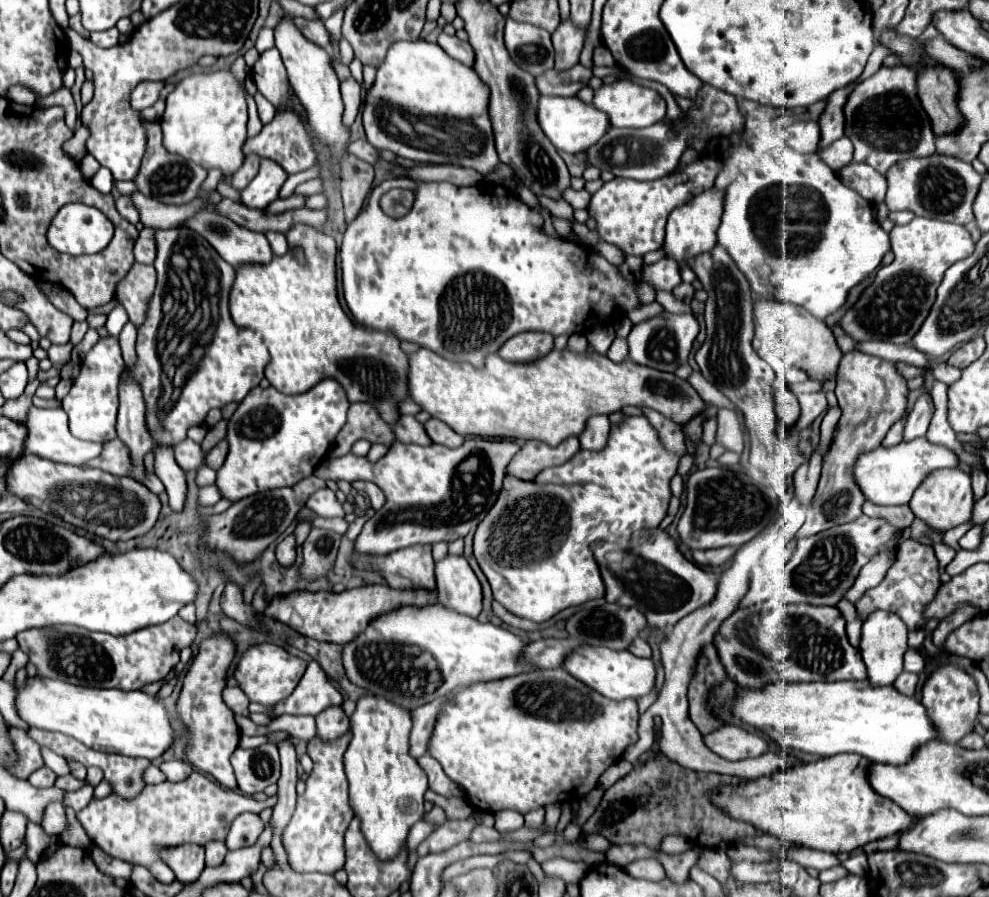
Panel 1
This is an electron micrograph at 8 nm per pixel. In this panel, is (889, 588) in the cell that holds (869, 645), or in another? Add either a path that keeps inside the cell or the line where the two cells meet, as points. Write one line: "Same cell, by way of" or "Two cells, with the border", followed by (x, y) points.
Two cells, with the border (863, 620), (866, 620), (868, 615), (872, 614), (872, 611), (892, 611), (892, 613), (899, 615), (900, 619), (906, 623), (909, 631)

